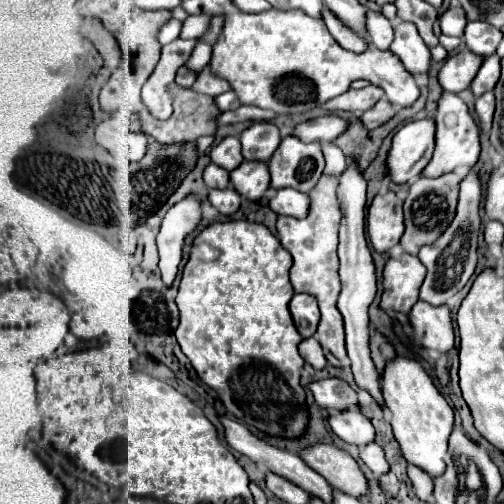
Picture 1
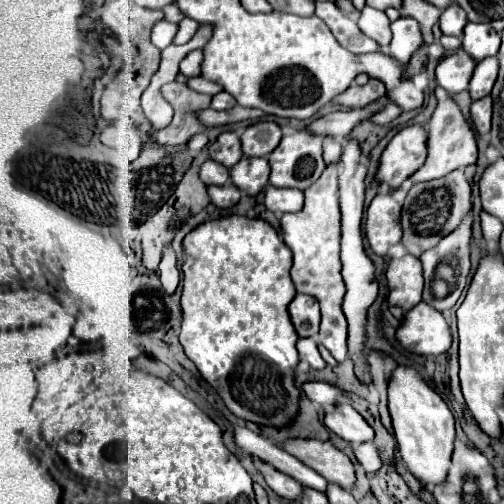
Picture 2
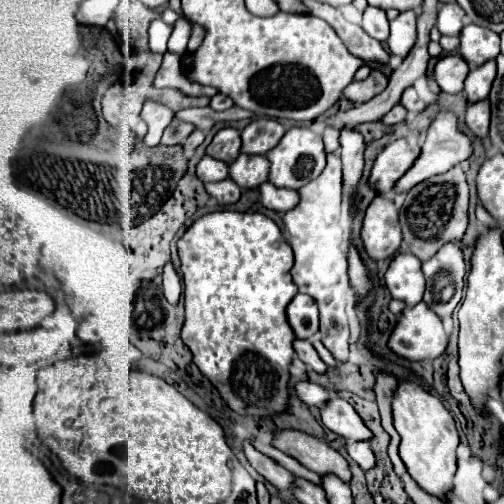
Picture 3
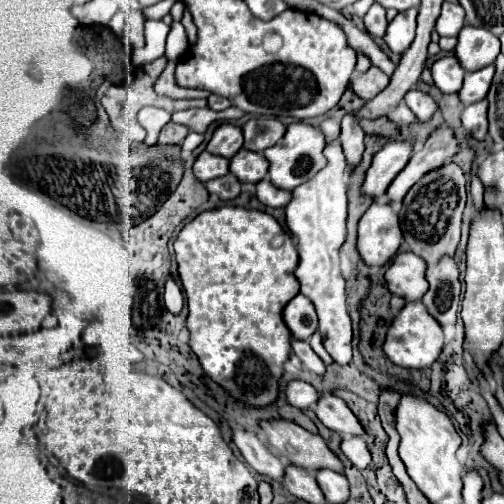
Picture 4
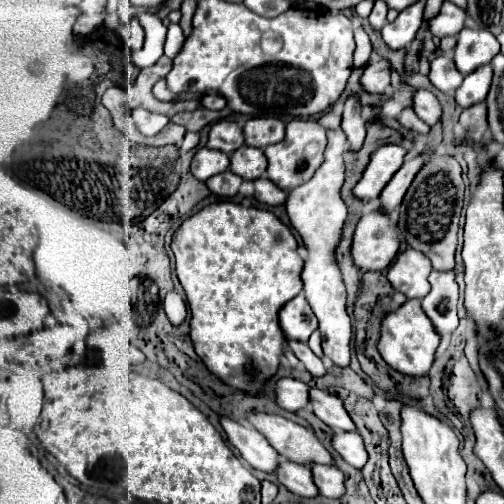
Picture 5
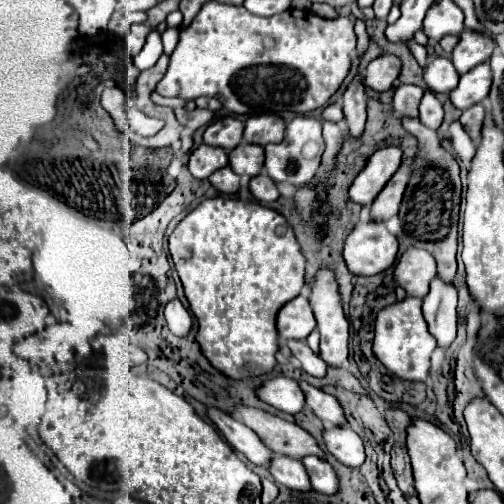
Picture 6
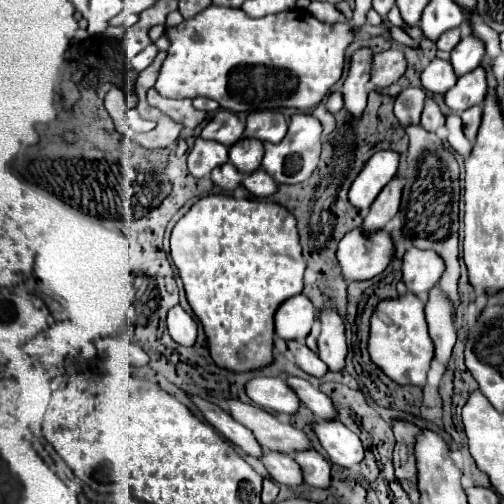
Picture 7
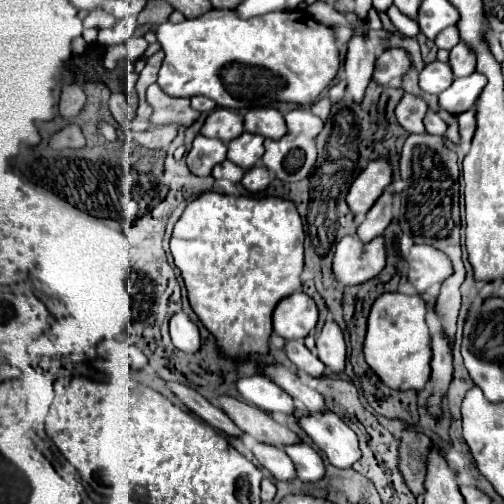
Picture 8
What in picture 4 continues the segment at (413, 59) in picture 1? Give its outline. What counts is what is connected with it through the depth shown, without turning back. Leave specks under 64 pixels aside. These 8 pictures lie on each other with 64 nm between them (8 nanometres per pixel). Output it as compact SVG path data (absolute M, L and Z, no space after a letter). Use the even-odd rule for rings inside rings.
M416 8L400 12L386 30L384 42L388 44L388 48L394 54L404 54L408 50L408 46L414 40L414 30L416 30Z

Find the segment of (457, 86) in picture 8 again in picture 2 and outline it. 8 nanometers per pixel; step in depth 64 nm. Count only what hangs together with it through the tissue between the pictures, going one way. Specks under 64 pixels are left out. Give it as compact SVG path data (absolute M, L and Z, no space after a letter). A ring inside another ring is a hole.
M492 56L492 58L484 58L476 70L474 70L474 76L470 80L470 96L472 100L480 100L484 96L488 96L492 92L492 86L496 82L496 76L498 76L498 58Z

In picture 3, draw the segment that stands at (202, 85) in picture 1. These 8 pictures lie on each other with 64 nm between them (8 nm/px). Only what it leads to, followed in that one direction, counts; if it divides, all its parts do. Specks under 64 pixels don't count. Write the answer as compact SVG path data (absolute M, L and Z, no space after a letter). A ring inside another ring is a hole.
M192 24L192 36L190 36L190 42L188 42L188 48L186 48L186 52L194 52L200 44L202 44L202 40L204 40L204 28L197 24ZM168 50L163 55L162 66L160 72L154 78L154 88L178 88L180 92L188 94L188 96L214 96L218 90L212 86L202 86L198 82L190 82L184 78L184 74L180 72L181 58L175 53ZM146 100L144 108L142 108L142 118L148 124L148 134L144 136L144 144L156 146L156 144L160 144L164 128L172 122L174 112L168 106L162 106L154 100Z

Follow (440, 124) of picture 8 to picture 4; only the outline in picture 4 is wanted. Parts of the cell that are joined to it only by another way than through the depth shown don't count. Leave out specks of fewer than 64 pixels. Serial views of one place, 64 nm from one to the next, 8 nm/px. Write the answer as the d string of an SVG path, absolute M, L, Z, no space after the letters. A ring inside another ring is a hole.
M416 88L406 92L404 102L406 102L406 106L416 114L418 120L430 120L432 114L438 110L436 102L434 102L428 94L424 94L424 92L416 90Z

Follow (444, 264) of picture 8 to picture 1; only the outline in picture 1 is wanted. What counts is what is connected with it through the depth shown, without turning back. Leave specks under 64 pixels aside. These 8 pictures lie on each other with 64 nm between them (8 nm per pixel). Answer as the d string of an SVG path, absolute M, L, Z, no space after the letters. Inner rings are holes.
M404 252L400 258L390 258L384 266L384 292L382 292L380 308L384 312L394 310L408 314L412 304L416 304L418 300L418 292L424 282L424 276L426 276L426 268L416 256Z

